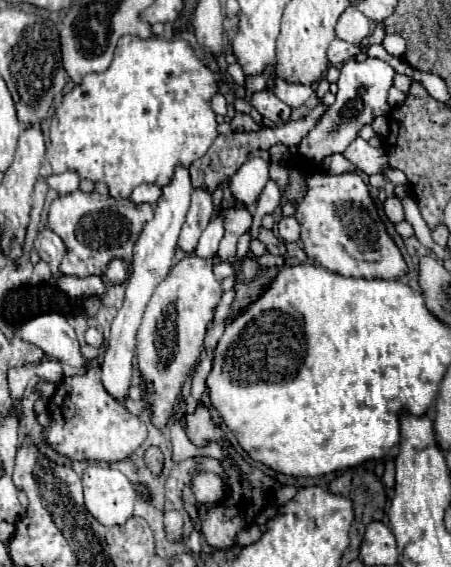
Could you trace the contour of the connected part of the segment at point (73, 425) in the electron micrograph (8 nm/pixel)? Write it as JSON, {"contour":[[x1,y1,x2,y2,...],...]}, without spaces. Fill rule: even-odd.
{"contour":[[90,367,84,375,64,377,54,393,54,409,50,413,50,425,44,429,46,445,54,447,60,455,72,461,124,461,128,459,146,439,146,425,140,423,124,405,106,393,100,381,100,367],[60,397,62,405,60,405]]}

